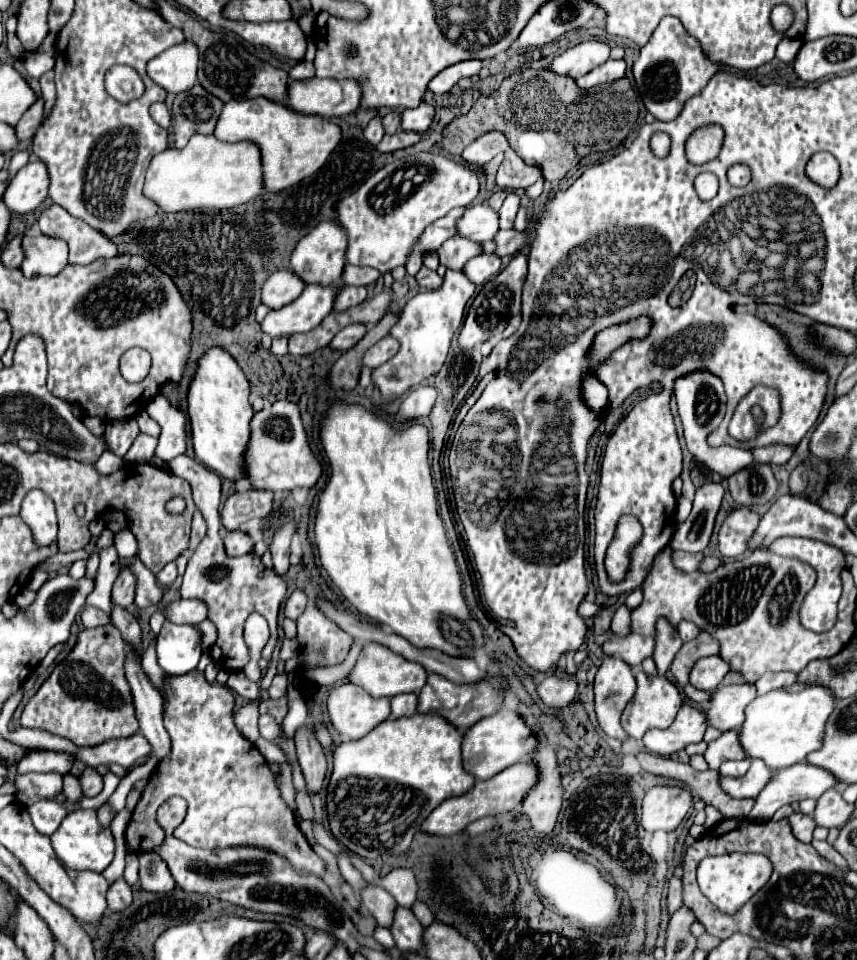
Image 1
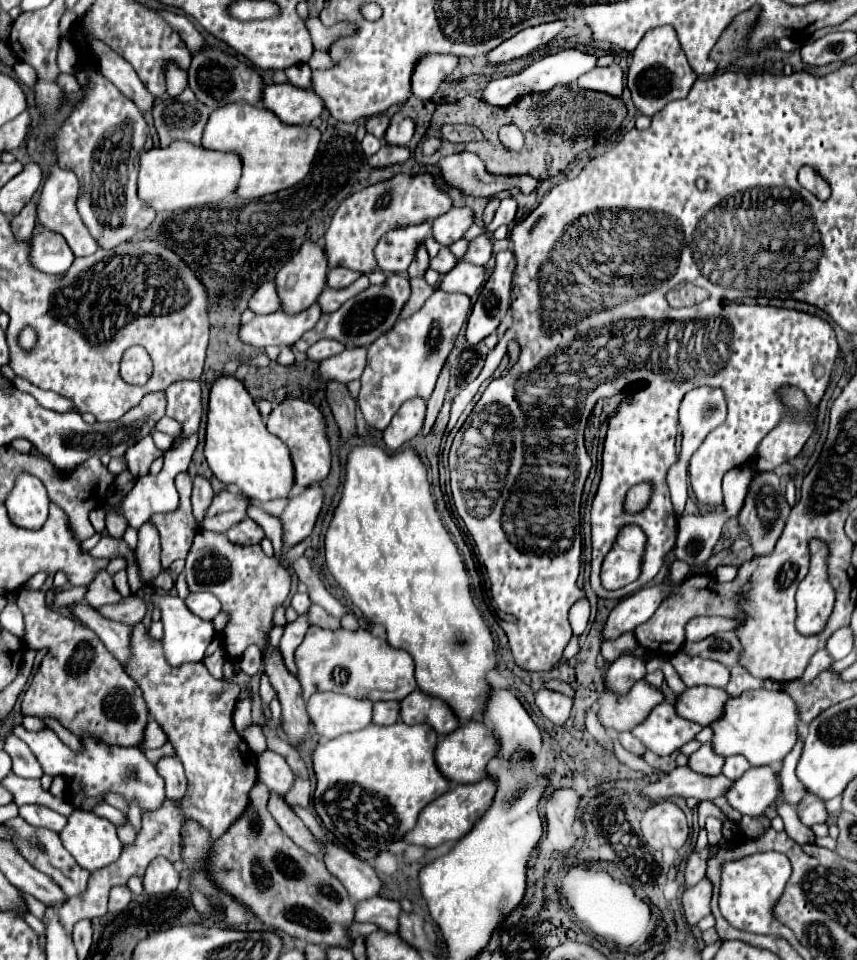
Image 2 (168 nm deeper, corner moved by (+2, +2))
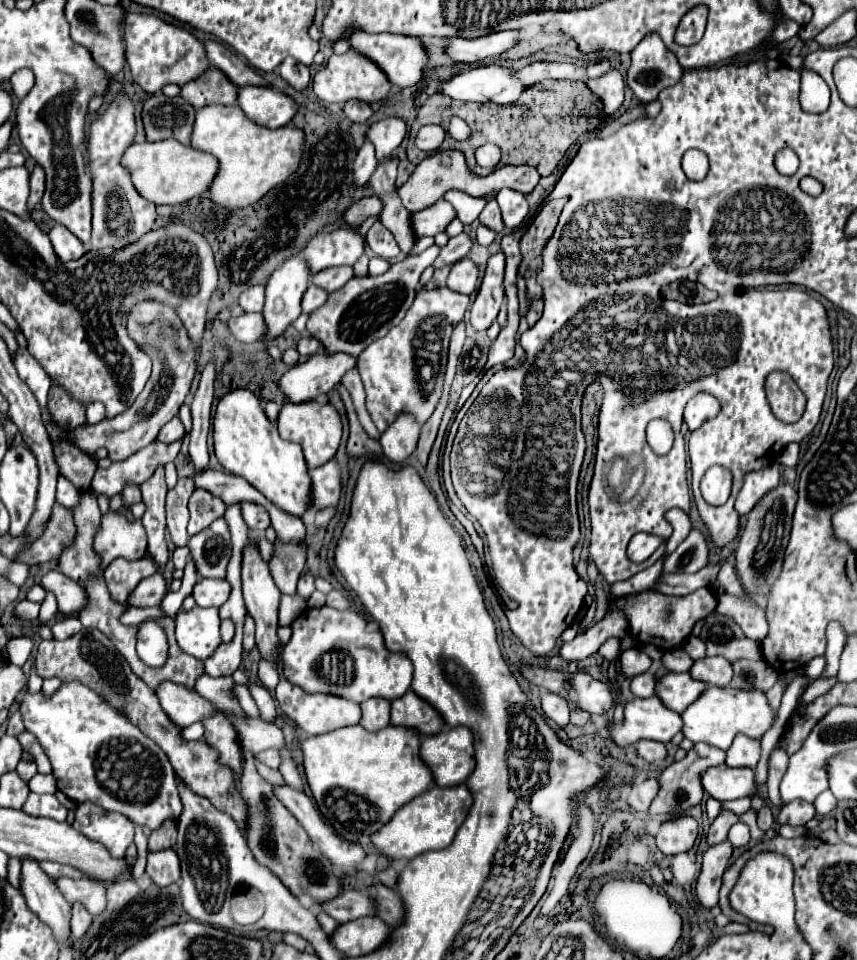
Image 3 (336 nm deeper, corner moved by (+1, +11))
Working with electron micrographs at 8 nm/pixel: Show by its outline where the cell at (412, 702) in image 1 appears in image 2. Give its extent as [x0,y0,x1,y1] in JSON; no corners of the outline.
[372,702,398,726]

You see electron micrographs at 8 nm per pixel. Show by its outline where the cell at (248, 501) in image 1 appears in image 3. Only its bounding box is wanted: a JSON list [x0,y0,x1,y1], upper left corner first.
[187,489,227,537]

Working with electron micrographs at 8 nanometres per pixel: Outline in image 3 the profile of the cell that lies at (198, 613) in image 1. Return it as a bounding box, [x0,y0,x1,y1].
[193,579,229,607]

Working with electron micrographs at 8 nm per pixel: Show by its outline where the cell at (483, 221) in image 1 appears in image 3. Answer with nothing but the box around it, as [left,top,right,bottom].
[413,199,457,237]

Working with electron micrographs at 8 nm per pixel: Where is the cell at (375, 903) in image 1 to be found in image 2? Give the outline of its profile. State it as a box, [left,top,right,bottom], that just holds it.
[318,840,382,900]

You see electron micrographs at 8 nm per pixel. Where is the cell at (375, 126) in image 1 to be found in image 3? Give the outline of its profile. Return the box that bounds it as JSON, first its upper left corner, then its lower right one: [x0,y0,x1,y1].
[353,143,377,185]

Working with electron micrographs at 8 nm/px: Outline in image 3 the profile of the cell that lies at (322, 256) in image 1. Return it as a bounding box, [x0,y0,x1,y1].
[265,255,311,339]

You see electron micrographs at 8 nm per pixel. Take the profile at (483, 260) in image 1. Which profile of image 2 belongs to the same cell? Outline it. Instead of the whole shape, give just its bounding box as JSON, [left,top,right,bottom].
[440,262,484,296]

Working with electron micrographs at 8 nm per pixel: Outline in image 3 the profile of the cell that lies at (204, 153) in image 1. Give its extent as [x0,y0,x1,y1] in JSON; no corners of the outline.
[123,139,217,205]

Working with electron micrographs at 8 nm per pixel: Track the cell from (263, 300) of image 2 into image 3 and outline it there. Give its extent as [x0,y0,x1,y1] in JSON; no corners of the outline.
[239,283,263,313]

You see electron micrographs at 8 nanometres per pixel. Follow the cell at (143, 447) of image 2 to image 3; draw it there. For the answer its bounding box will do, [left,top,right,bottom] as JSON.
[91,439,183,497]

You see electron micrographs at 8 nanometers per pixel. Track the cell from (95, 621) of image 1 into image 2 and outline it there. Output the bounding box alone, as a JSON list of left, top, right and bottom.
[100,594,148,626]

